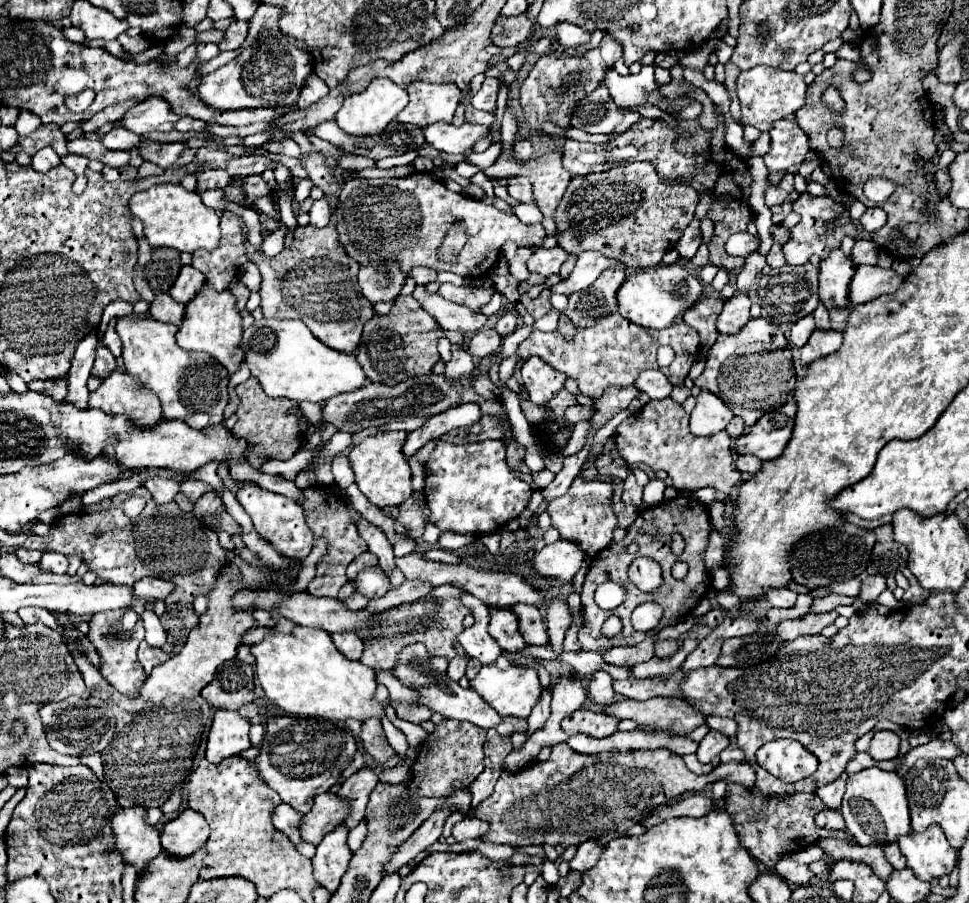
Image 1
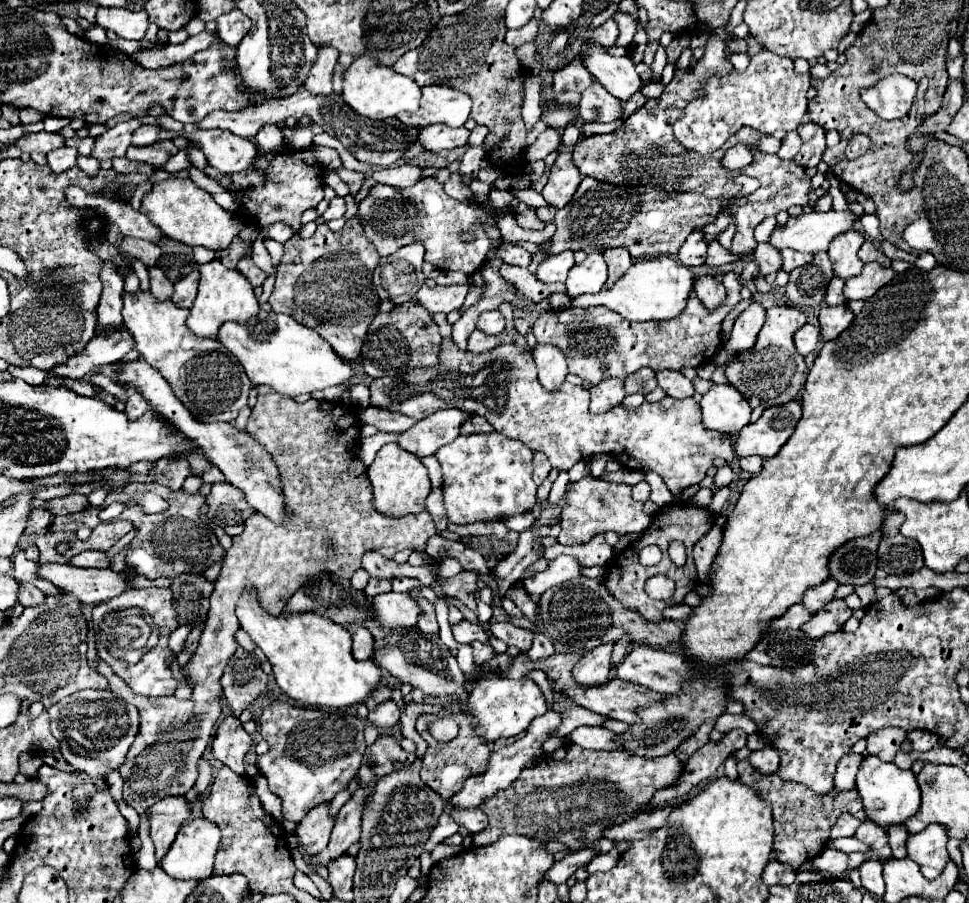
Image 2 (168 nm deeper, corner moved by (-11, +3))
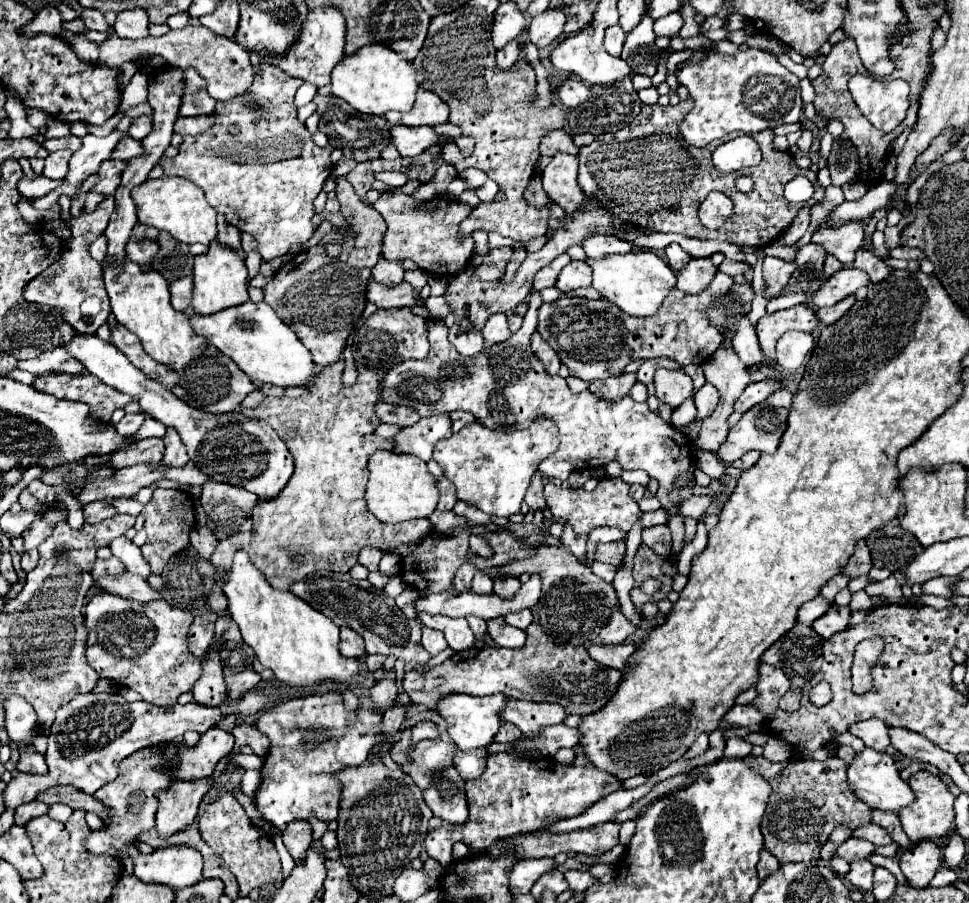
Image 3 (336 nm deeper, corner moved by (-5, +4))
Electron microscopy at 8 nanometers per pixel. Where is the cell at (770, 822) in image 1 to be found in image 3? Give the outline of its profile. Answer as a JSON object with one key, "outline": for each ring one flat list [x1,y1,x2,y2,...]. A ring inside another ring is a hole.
{"outline":[[828,758,824,762,814,760,792,760,792,772,780,774,776,778,768,780,772,786,772,794,768,800,768,808,764,812,762,820,762,834,764,834,764,848,778,858,780,864,786,862,806,862,816,864,820,860,820,848,830,836,830,832,844,824,850,826,850,830,856,830,870,822,870,808,854,796,854,792,848,788,846,782,846,762,840,758]]}

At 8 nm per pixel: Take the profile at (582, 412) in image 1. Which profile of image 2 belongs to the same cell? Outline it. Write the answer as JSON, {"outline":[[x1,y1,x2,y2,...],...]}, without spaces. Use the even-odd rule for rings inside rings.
{"outline":[[604,379,602,383,594,385,590,389,592,401,590,401,590,413,604,413,610,411,612,407,620,405,622,399,626,397,624,393,624,381,622,379]]}

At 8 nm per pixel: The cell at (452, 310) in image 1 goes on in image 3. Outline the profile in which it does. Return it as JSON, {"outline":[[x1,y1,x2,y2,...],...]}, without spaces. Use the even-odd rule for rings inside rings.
{"outline":[[494,314,494,316,490,316,488,322,486,322,486,326,484,326,484,330,482,330,482,334,484,334,484,340,488,344,506,342,512,336,512,332,508,330,506,314]]}

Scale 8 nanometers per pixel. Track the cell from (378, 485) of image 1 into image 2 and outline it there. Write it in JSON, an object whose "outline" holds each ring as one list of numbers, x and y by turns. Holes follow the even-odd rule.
{"outline":[[388,443,384,445,378,453,374,463,368,467,368,477,372,481,372,489,374,489,374,507,382,513,390,513,392,517,400,517,400,515,408,515,408,513,420,513,424,511,424,499,430,493,430,479,428,479,428,471,422,465,422,461,400,449,400,445,396,443]]}

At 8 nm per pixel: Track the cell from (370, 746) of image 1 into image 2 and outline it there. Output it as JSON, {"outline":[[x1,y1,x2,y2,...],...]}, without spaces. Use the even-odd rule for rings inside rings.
{"outline":[[390,699,390,701,380,703,380,705,376,707,376,711,372,711,372,713,368,715,368,721,370,721,372,725,388,731,388,729,392,729,392,727,398,723,398,717,400,717,400,711,398,711,396,703]]}

